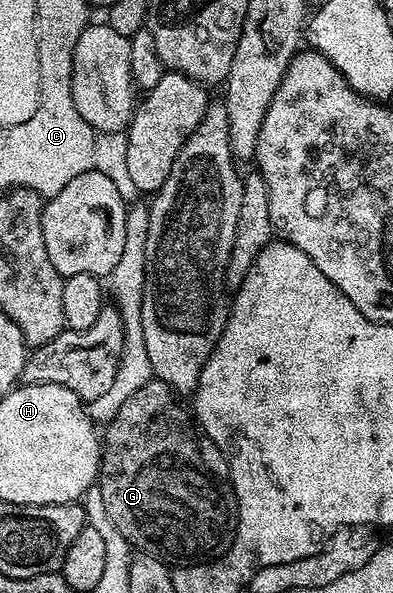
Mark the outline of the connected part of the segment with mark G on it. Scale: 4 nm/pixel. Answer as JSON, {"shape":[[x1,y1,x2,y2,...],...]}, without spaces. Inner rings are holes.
{"shape":[[152,377,148,383,141,385,141,389,137,389,137,393,133,393,133,397,129,397,129,401,125,401,125,405,121,405,121,409,117,409,117,417,113,417,110,423,106,424,105,430,101,435,101,454,99,457,99,478,97,485,101,489,101,501,105,501,105,513,109,513,113,525,117,525,117,529,121,529,121,537,125,537,132,548,138,549,145,555,156,555,158,559,164,561,191,559,187,561,190,561,192,564,206,563,223,556,230,549,231,543,235,539,235,524,237,522,235,492,231,490,226,482,207,474,205,465,201,461,199,439,197,438,196,428,193,426,192,416,189,414,188,408,186,411,178,401,180,402,176,392,171,390,171,386,168,383,163,383,160,379]]}

